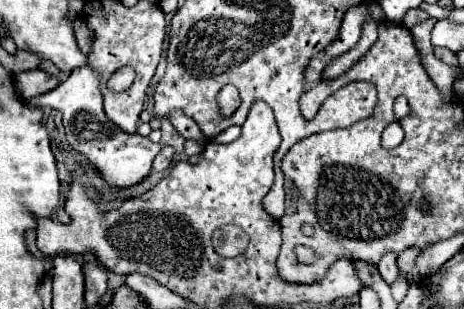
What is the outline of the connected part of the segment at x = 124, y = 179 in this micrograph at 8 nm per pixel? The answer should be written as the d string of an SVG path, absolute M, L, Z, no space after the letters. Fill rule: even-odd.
M86 63L78 69L74 69L70 73L70 77L64 83L60 83L56 89L52 89L44 95L26 99L26 103L32 107L44 107L44 109L48 107L48 109L62 111L66 137L68 137L68 143L72 145L72 149L84 153L112 187L130 187L150 175L152 159L160 153L160 149L164 145L152 143L148 137L142 137L138 133L128 135L128 133L116 129L116 125L112 125L104 115L102 93L98 91L98 87L100 87L98 71Z

